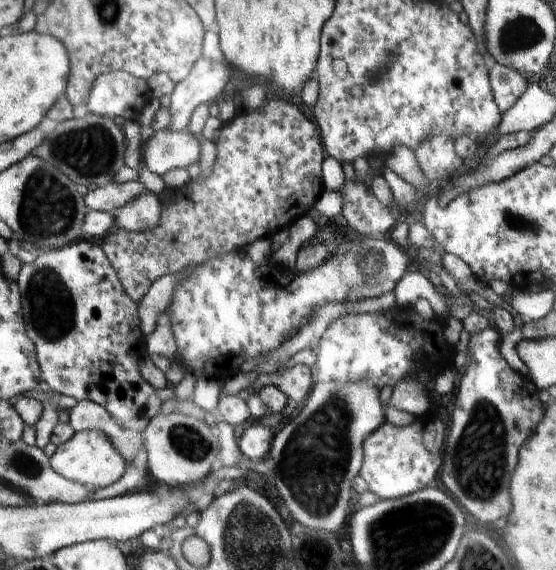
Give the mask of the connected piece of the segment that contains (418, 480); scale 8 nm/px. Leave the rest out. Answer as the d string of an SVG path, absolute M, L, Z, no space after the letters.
M416 420L406 426L381 424L364 440L363 458L359 475L366 481L378 499L395 499L408 496L423 488L435 485L442 466L446 424L440 420Z

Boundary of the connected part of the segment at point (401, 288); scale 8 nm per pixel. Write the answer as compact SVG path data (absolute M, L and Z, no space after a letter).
M418 272L404 273L393 291L394 298L396 298L394 307L396 308L408 310L408 308L414 308L418 298L426 298L435 310L440 310L442 317L448 318L447 300L444 300L444 296L434 288L429 278Z

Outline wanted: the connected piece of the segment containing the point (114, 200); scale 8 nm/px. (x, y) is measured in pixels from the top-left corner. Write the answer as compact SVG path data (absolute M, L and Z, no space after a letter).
M138 180L126 183L112 181L106 186L89 191L84 196L84 202L87 210L113 213L120 206L126 206L130 200L134 200L138 194L146 194L146 192L149 190L146 190L144 184Z

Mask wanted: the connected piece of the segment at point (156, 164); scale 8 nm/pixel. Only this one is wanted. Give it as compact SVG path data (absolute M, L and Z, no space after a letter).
M187 128L174 132L174 130L160 130L154 132L153 136L143 141L141 145L141 167L150 169L150 172L164 176L166 172L174 170L174 168L187 168L194 162L202 159L202 146L200 140L196 138Z

